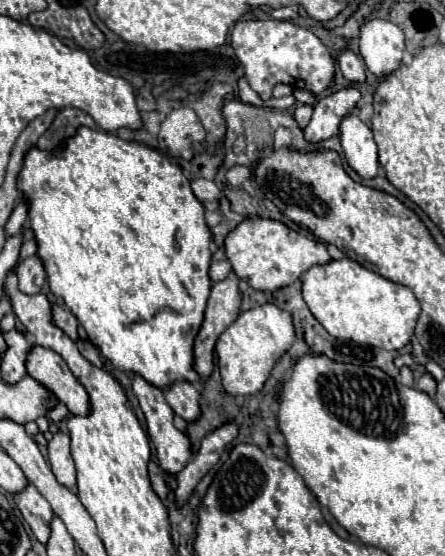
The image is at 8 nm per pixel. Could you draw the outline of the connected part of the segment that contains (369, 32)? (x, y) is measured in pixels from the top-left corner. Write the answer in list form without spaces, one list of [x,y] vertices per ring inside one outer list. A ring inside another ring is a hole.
[[[372,19],[360,29],[360,55],[366,67],[380,79],[402,65],[404,33],[388,19]]]

